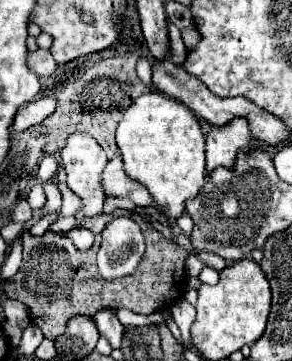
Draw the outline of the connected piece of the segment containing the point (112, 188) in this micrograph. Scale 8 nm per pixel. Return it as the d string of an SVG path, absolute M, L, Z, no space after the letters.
M116 153L112 161L108 161L104 173L102 173L102 185L106 189L106 195L116 195L116 197L128 197L132 199L136 205L142 207L154 207L163 214L159 207L154 203L150 191L146 191L146 187L134 179L130 179L124 171L124 163L122 157Z

